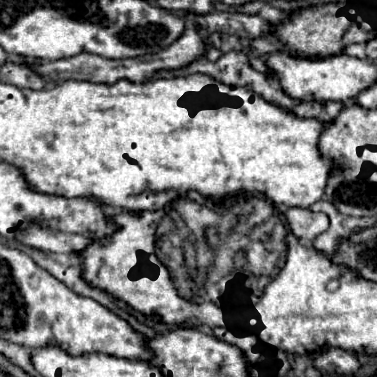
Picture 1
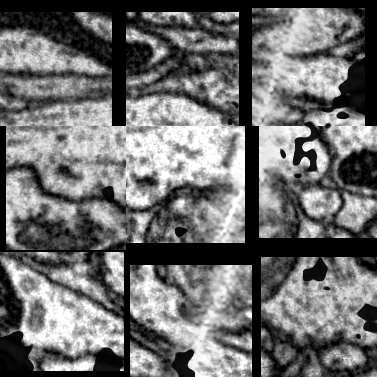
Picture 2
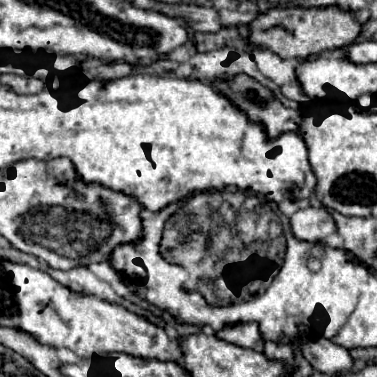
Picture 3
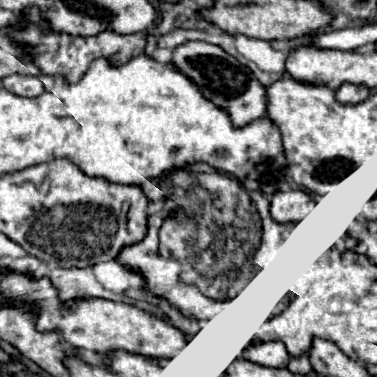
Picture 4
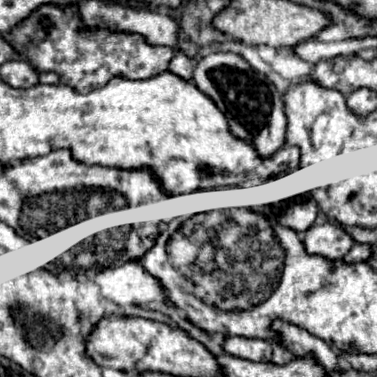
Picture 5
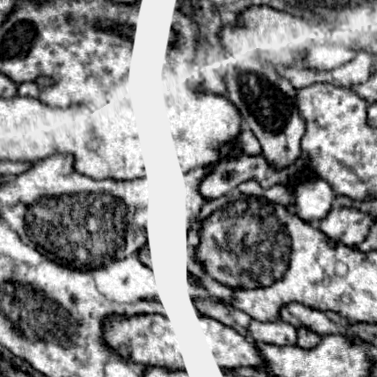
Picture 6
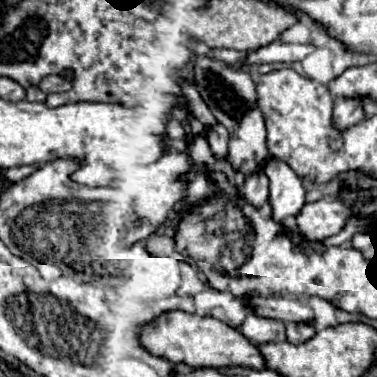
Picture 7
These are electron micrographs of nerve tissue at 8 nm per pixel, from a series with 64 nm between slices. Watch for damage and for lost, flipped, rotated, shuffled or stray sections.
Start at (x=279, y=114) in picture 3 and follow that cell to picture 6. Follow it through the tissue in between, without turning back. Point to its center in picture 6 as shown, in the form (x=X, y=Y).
(x=269, y=105)

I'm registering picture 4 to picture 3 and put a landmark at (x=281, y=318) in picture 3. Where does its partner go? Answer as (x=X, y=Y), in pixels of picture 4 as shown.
(x=303, y=336)

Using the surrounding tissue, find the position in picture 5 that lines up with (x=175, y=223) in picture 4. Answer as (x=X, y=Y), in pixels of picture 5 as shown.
(x=180, y=232)

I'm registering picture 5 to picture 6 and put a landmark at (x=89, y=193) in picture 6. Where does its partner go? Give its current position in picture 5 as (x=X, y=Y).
(x=93, y=184)

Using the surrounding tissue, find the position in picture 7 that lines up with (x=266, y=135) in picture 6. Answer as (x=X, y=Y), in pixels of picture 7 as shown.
(x=233, y=127)

